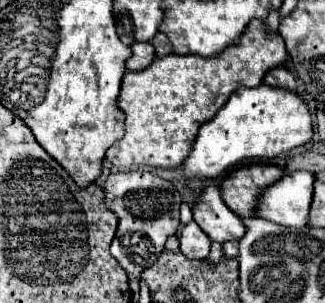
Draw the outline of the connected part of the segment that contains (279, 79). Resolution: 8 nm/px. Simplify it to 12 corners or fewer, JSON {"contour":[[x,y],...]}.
{"contour":[[286,68],[270,70],[264,84],[296,92],[296,78]]}

